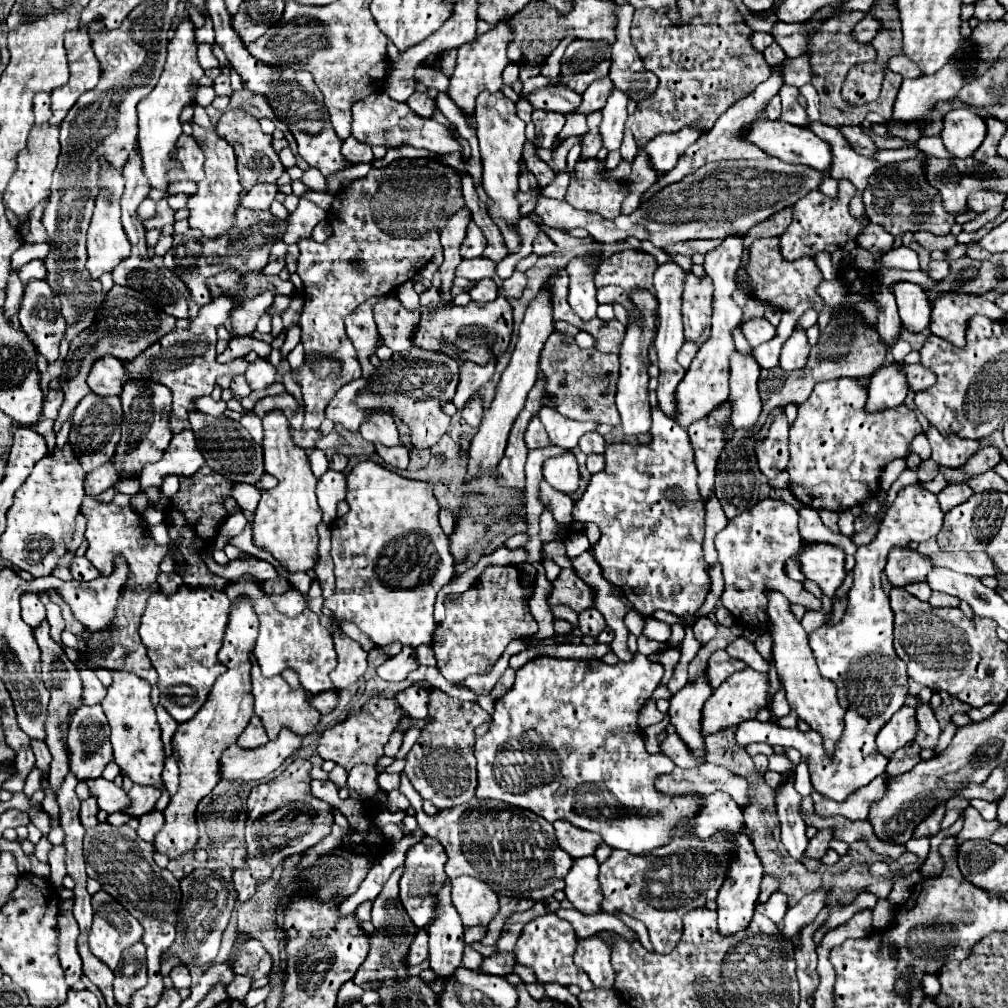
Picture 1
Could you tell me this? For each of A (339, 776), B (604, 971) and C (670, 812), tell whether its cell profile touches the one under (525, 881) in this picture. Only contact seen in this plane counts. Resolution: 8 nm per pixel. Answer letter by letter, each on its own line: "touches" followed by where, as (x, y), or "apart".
A: apart
B: apart
C: touches (539, 816)

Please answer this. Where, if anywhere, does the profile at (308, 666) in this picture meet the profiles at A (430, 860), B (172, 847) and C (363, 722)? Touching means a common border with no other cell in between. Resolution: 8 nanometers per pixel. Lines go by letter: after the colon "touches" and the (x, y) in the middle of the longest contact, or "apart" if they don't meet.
A: apart
B: touches (257, 619)
C: apart

